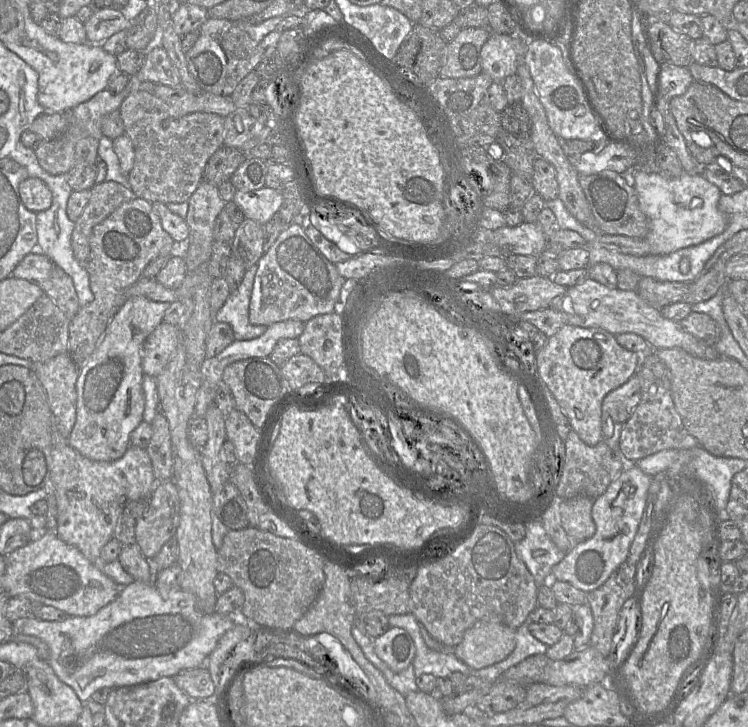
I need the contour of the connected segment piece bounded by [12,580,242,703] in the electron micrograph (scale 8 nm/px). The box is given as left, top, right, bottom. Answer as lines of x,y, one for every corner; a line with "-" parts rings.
134,580
132,583
126,587
121,587
121,592
117,598
101,608
96,614
92,616
68,616
64,621
43,621
37,618
22,618
18,619
13,623
13,637
17,635
30,635
40,638
44,641
49,647
49,659
48,663
53,669
57,677
69,685
79,698
82,703
86,703
91,699
91,695
98,689
107,687
107,688
116,688
122,686
134,686
150,681
157,680
162,677
173,677
180,670
184,669
193,669
204,666
208,660
208,657
213,652
217,646
220,638
234,625
241,621
242,619
238,615
222,615
219,613
204,614
202,613
197,604
197,599
194,594
184,591
181,587
173,587
167,594
160,594
158,589
154,584
147,584
140,581

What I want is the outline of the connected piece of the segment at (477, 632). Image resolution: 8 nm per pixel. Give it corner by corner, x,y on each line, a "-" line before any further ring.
477,622
465,631
453,653
471,670
487,668
513,652
515,632
503,624

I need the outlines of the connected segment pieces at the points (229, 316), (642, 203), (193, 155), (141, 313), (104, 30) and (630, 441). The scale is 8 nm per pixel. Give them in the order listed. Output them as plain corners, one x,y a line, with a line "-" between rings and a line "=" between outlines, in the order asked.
258,263
246,270
239,287
230,293
214,316
214,321
227,323
232,327
234,338
238,341
258,338
267,329
263,325
252,325
249,321
249,305
257,269
=
635,168
628,175
639,207
649,221
649,231
644,240
650,247
650,255
668,255
696,246
726,229
728,217
718,207
722,193
701,173
684,172
677,178
669,178
658,171
=
148,91
129,93
119,112
135,153
133,168
128,174
132,192
151,204
188,202
204,179
208,160
224,146
225,118
205,112
170,117
166,104
=
142,296
128,298
110,320
99,345
79,368
76,421
69,445
97,462
120,459
130,446
130,434
143,421
142,351
147,337
163,322
169,303
=
105,7
94,9
91,17
83,25
87,41
92,45
102,45
113,34
129,29
132,22
122,15
120,8
=
641,364
637,375
641,385
641,400
623,427
619,439
619,449
627,462
637,462
662,450
699,447
697,439
685,429
671,391
664,388
652,371

